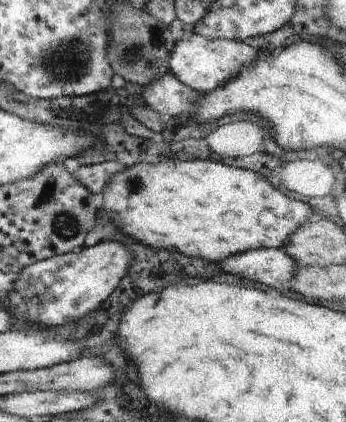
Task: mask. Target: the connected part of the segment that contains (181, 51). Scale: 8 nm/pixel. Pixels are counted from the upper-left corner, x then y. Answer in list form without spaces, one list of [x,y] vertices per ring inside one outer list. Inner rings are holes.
[[[188,32],[179,41],[175,41],[174,50],[169,55],[169,70],[180,82],[198,91],[201,95],[213,91],[216,86],[225,85],[241,72],[241,68],[252,65],[260,52],[244,41],[232,39],[207,39]]]

